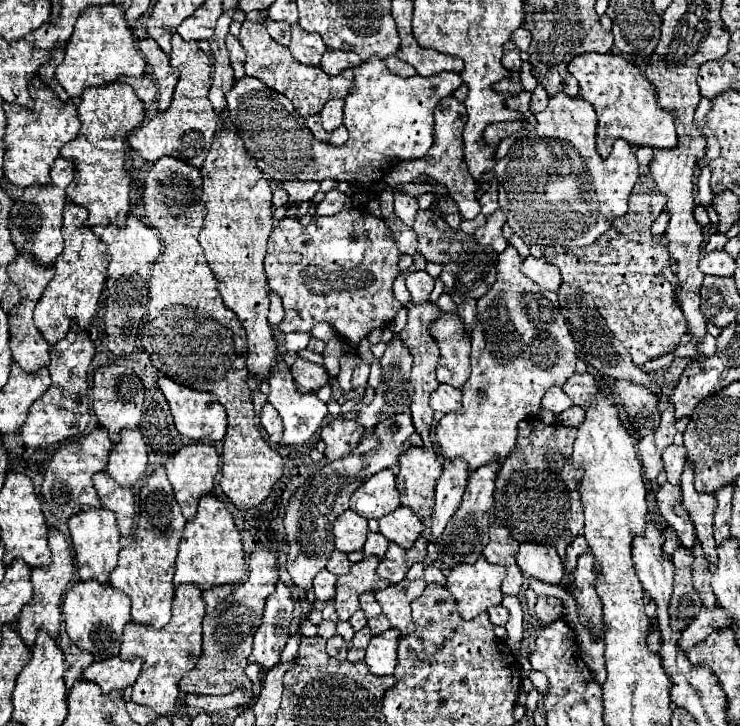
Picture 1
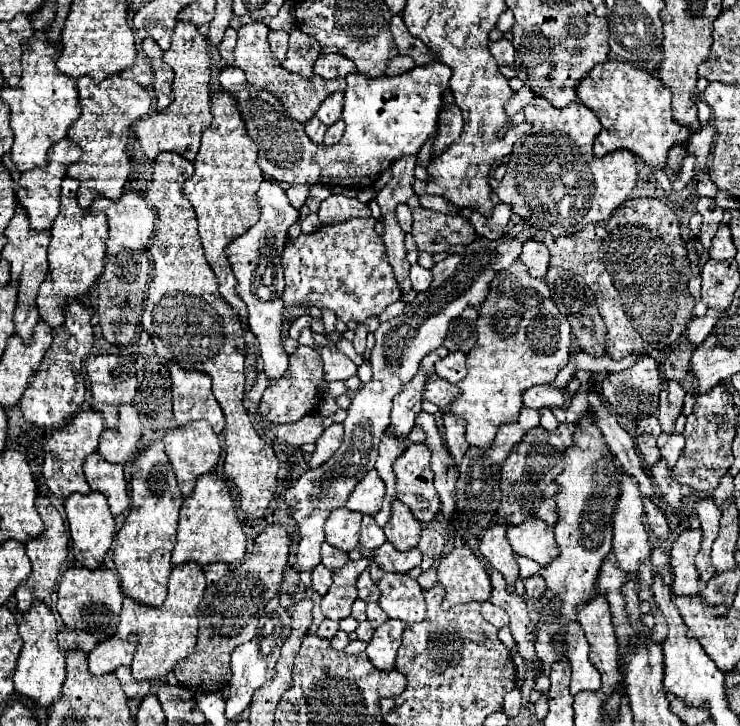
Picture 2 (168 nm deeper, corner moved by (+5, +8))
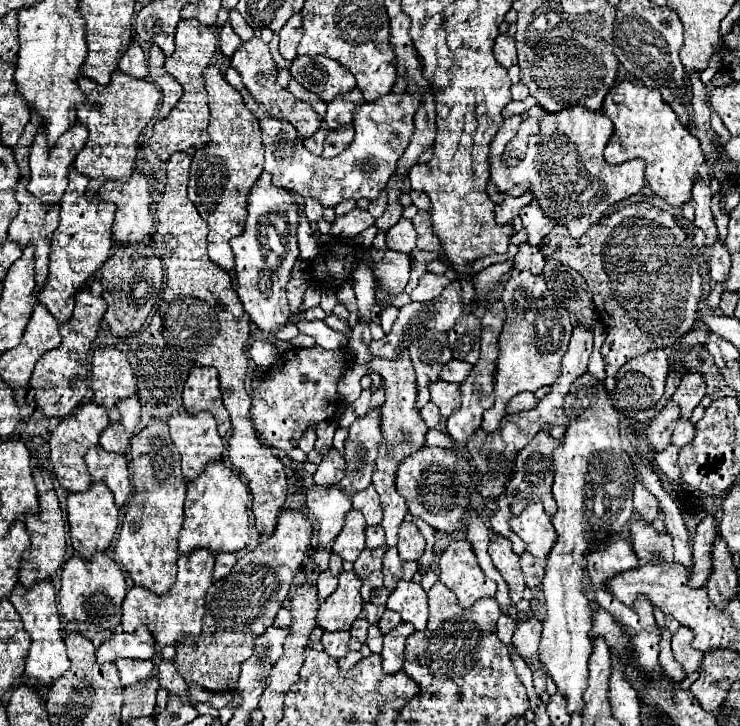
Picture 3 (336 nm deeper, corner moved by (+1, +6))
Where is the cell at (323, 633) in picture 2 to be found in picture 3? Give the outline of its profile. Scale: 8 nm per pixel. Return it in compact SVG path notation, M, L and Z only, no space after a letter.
M323 632L321 636L321 644L325 652L337 660L349 652L347 642L349 642L349 632Z

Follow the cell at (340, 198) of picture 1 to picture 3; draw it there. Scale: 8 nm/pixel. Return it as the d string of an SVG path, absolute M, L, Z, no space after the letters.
M353 208L351 212L343 216L335 216L331 224L331 234L333 236L357 236L359 232L363 232L365 228L373 224L375 224L375 218L367 210Z

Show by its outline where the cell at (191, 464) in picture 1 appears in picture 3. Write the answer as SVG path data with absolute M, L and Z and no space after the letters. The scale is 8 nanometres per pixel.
M175 412L167 424L171 440L181 454L183 478L187 482L193 482L209 462L221 460L223 440L217 432L215 418L209 412Z

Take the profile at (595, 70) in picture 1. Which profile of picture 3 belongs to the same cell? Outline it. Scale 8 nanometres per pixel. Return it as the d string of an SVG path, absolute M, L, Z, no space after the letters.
M621 80L607 92L601 112L613 122L613 136L605 146L605 162L621 164L631 158L643 158L647 184L671 206L681 206L691 198L691 186L697 174L709 182L709 166L701 152L699 138L677 120L677 114L663 100L659 88Z

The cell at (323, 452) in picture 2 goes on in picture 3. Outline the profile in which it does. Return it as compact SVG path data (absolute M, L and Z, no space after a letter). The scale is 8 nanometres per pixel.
M331 448L323 456L317 472L313 474L313 482L315 484L337 484L343 476L345 476L345 458L339 450Z

